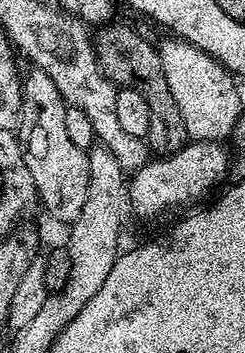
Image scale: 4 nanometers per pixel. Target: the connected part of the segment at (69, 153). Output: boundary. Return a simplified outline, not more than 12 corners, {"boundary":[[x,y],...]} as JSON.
{"boundary":[[44,71],[23,79],[23,160],[38,202],[70,225],[89,197],[89,154],[65,130]]}

